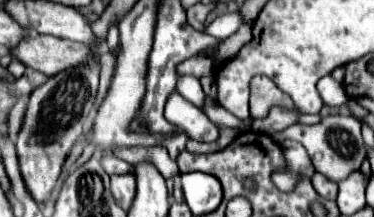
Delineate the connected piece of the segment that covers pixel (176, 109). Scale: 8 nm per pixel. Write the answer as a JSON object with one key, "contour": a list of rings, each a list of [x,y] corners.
{"contour":[[[174,93],[170,97],[170,103],[166,103],[166,111],[164,111],[166,119],[170,119],[170,123],[180,125],[188,131],[190,137],[196,137],[198,141],[214,141],[220,135],[220,129],[214,127],[210,123],[210,119],[190,101],[182,99],[178,93]]]}

